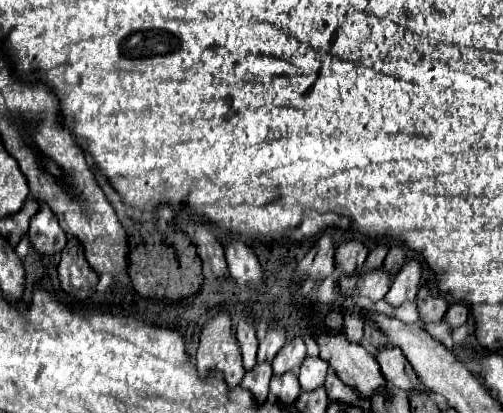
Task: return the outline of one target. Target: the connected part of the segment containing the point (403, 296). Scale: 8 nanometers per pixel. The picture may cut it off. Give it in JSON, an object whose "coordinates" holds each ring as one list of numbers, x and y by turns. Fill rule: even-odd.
{"coordinates":[[411,260,403,266,403,270,395,276,385,302,393,308,401,306,403,302,411,302,417,296,419,284,421,284,421,274,423,274,423,266,417,260]]}

